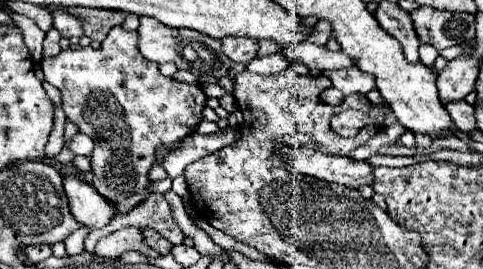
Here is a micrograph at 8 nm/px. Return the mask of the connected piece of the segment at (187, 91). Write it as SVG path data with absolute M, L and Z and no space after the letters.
M114 27L100 49L66 49L60 55L42 61L46 81L62 91L68 121L78 125L80 133L86 133L96 141L104 139L106 151L112 155L112 159L106 161L104 171L92 171L92 187L116 205L118 215L132 211L138 203L148 199L152 183L148 171L154 165L156 147L194 133L206 107L206 93L200 85L176 83L170 77L164 77L158 63L142 57L136 41L136 31Z

